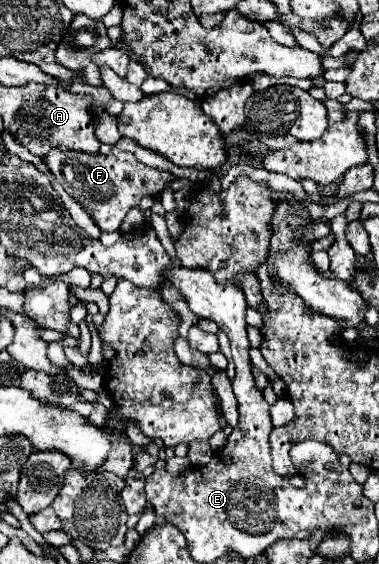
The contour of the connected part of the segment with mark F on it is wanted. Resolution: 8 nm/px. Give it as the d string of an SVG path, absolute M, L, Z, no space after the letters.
M113 146L111 154L87 154L55 148L45 156L45 164L49 166L57 182L65 188L65 192L71 194L87 214L91 214L91 218L103 232L119 230L129 208L137 206L143 196L161 192L169 180L175 180L175 176L171 176L169 172L149 168L131 152L123 152L117 146Z

